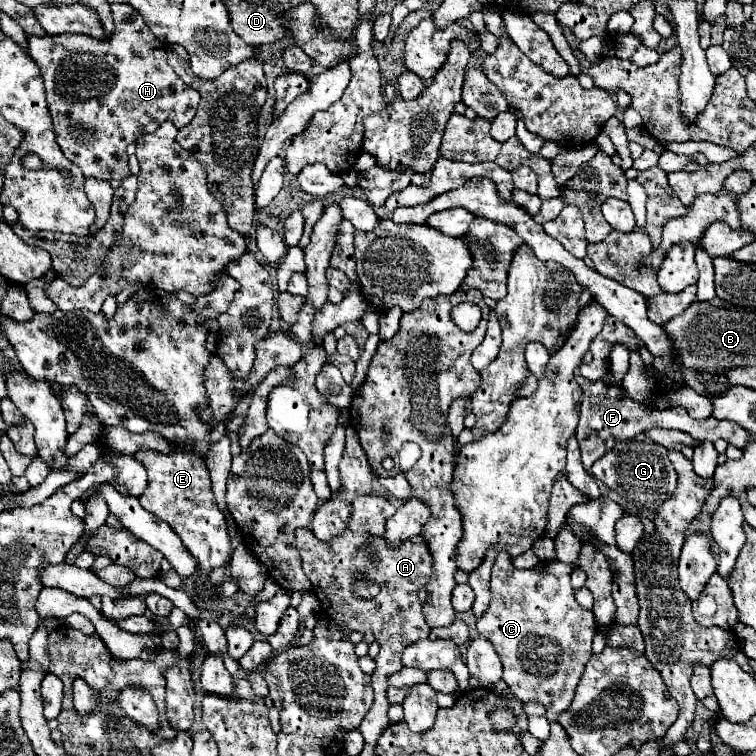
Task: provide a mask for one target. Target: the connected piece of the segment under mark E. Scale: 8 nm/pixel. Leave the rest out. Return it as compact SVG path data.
M140 449L132 457L140 461L148 471L148 487L140 495L142 507L154 513L158 519L166 521L198 563L198 569L196 569L198 579L194 581L192 601L200 601L208 591L206 579L212 573L212 569L224 567L232 559L228 525L224 515L216 507L206 463L194 453L182 451L182 449L174 449L170 453Z

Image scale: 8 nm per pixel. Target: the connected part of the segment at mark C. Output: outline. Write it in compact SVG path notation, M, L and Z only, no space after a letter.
M498 551L496 563L492 567L492 601L486 613L476 619L476 629L482 637L494 645L502 667L504 667L504 681L508 683L510 691L520 701L536 701L544 705L546 719L550 723L558 721L558 717L570 707L574 699L574 691L582 679L584 665L592 655L592 637L598 629L592 611L582 609L574 599L574 589L570 585L572 567L560 561L542 561L532 569L518 569L512 563L512 555L506 551Z

